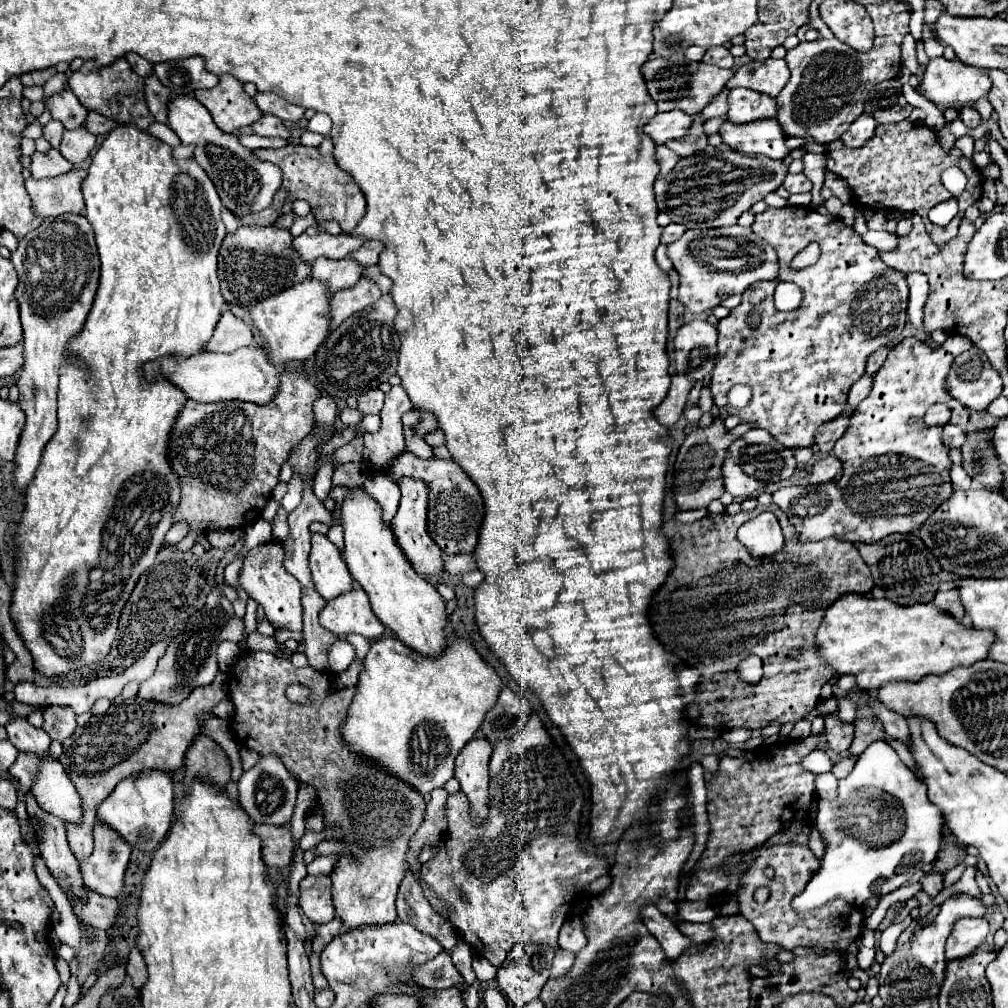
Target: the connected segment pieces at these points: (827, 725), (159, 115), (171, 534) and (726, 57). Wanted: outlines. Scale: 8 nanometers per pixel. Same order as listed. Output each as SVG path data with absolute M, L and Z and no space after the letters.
M834 715L824 717L824 737L826 737L826 743L832 751L836 751L836 753L848 751L848 747L852 743L852 733L854 733L852 723L842 723Z
M154 73L144 77L144 95L146 95L146 105L150 113L156 117L156 121L166 123L166 103L170 99L170 91L158 81Z
M176 523L176 525L172 525L170 527L170 531L166 533L166 543L178 543L178 541L182 541L184 537L186 537L186 533L188 533L188 525L186 523Z
M714 45L710 47L706 53L704 53L704 63L712 63L712 65L718 65L718 67L732 67L734 63L734 57L732 53L724 47L724 45Z

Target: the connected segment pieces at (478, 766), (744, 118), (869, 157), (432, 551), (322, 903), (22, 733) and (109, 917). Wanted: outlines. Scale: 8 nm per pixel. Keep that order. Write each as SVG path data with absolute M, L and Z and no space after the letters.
M476 735L472 741L468 741L468 745L464 745L460 755L456 757L456 779L460 781L460 789L470 799L470 807L472 807L472 813L474 813L476 821L486 819L486 809L488 809L488 761L490 761L490 755L492 755L492 743L488 739L484 739L484 735Z
M730 89L728 107L728 121L732 123L750 123L776 117L776 101L752 89Z
M910 119L898 123L878 125L874 135L866 141L866 145L858 149L838 149L828 153L828 171L836 173L838 177L846 179L856 201L872 207L872 209L900 209L900 211L920 211L930 209L942 201L948 201L952 193L942 185L942 171L948 167L960 167L968 177L968 185L964 193L958 197L960 213L954 217L954 225L960 221L962 213L980 199L982 195L982 181L980 171L972 163L972 159L964 159L962 153L954 147L944 151L938 143L938 137L928 127L914 123Z
M400 477L398 479L402 501L398 507L398 513L392 519L392 525L396 527L396 539L400 541L400 547L404 549L406 557L412 559L412 565L416 573L420 575L442 575L444 573L444 557L442 551L434 545L432 537L426 529L426 513L428 513L428 501L430 501L430 487L424 481L412 479L412 477Z
M306 875L300 881L300 907L310 921L320 925L336 917L328 875Z
M20 715L10 717L10 721L6 723L6 731L8 731L8 739L12 741L12 745L16 745L20 751L46 755L50 747L48 733L44 733L44 729L32 727L26 717L20 717Z
M88 887L84 889L86 889L86 899L80 899L80 897L72 899L72 909L74 909L78 923L88 925L92 929L106 931L114 923L116 913L118 913L116 899L104 897Z

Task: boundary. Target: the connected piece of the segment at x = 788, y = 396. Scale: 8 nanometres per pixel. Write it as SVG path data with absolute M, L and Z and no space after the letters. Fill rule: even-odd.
M768 207L764 213L756 215L752 231L766 243L776 247L778 263L782 267L776 279L756 282L746 289L742 293L742 303L718 323L718 357L710 379L714 405L718 409L726 409L728 415L740 417L742 423L766 429L780 445L788 449L814 447L816 431L844 411L844 403L852 383L856 383L864 375L866 359L880 345L888 345L902 333L906 325L908 285L904 281L904 273L890 269L880 259L878 251L866 245L852 227L846 227L838 217L820 215L812 207ZM810 241L820 243L820 259L812 267L794 271L790 267L794 255L800 253ZM780 281L796 283L804 295L800 307L790 313L778 311L772 301L774 289ZM755 288L764 290L766 299L760 304L752 305L751 295ZM750 315L760 317L760 323L756 327L748 325ZM736 383L752 387L752 399L744 409L734 409L726 401L728 389Z

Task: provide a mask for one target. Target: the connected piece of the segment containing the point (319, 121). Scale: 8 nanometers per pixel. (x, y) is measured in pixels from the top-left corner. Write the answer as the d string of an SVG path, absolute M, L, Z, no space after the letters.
M316 113L316 115L308 121L308 131L320 133L320 135L328 135L328 133L330 133L330 117L324 115L324 113Z

